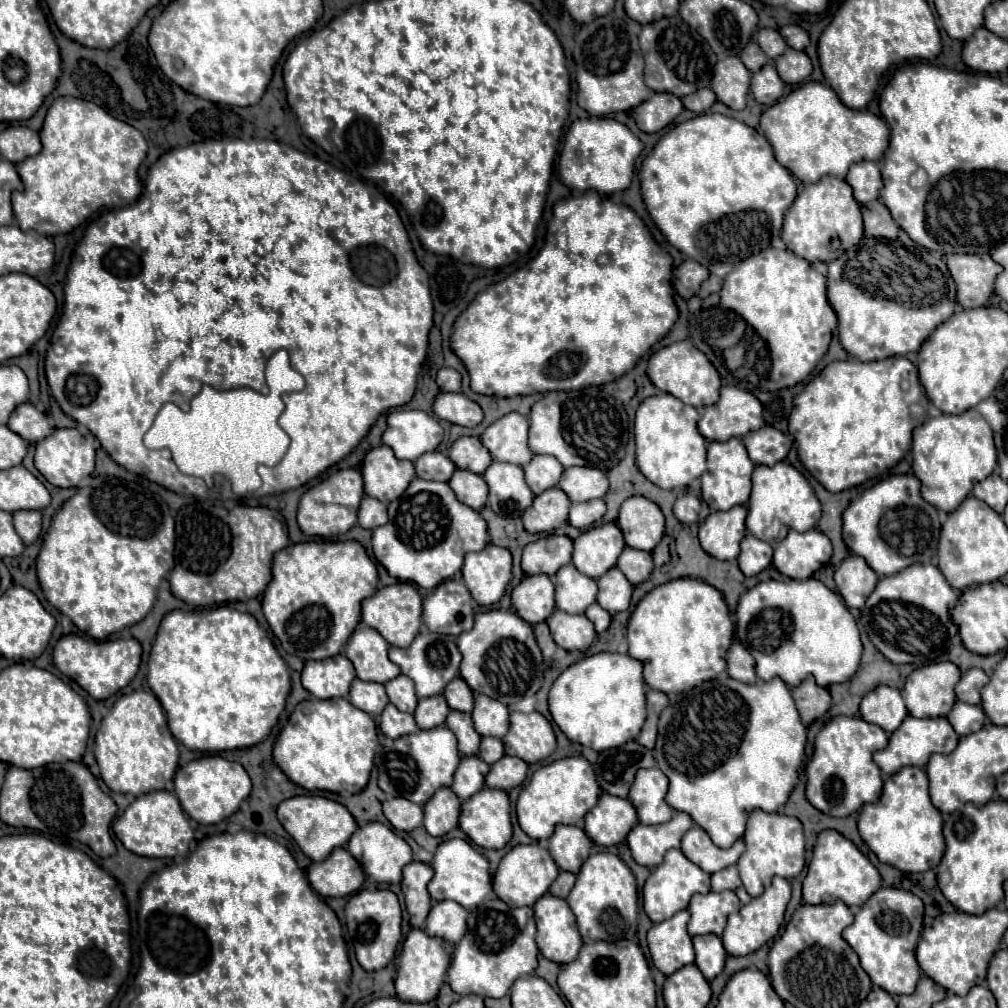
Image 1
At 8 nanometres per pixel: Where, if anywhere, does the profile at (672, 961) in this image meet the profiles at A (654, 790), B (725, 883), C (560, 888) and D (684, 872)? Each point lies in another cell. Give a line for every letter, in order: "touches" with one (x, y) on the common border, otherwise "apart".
A: apart
B: apart
C: apart
D: touches (670, 917)

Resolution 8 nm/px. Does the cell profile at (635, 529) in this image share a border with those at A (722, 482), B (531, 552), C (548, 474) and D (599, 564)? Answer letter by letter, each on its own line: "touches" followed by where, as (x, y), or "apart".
A: apart
B: apart
C: apart
D: touches (621, 533)

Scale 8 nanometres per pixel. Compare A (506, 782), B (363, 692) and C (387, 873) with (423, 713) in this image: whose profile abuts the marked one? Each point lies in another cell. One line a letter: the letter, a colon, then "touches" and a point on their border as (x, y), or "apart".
A: apart
B: apart
C: apart

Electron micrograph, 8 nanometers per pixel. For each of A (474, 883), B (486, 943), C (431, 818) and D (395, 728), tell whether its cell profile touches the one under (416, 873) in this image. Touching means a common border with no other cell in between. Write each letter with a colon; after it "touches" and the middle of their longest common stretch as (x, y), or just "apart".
A: touches (428, 883)
B: apart
C: apart
D: apart

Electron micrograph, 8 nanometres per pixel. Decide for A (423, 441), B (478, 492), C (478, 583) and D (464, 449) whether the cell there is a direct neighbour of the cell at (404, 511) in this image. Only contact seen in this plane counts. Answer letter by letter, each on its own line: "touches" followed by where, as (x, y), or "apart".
A: apart
B: touches (459, 500)
C: touches (467, 552)
D: apart

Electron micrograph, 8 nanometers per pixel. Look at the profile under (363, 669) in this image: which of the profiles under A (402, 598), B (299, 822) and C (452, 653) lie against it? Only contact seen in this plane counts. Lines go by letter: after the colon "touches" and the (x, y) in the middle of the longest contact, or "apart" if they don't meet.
A: touches (376, 631)
B: apart
C: touches (392, 661)

